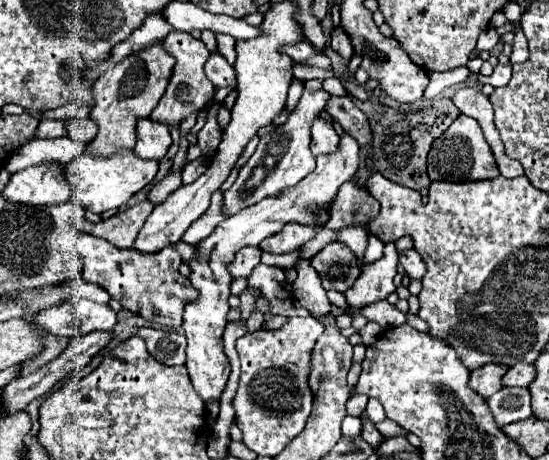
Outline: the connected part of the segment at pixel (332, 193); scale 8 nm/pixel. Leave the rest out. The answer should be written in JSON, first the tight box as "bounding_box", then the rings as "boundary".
{"bounding_box":[182,134,360,404],"boundary":[[[344,134],[340,140],[340,150],[330,156],[318,156],[316,168],[306,178],[302,178],[296,186],[290,186],[282,190],[278,196],[268,196],[262,202],[240,210],[238,214],[220,222],[206,240],[196,244],[198,258],[188,262],[188,266],[192,268],[190,274],[192,286],[198,288],[200,296],[196,302],[190,302],[184,310],[182,332],[188,338],[188,348],[186,348],[188,374],[196,392],[206,404],[220,402],[220,396],[230,376],[230,362],[222,350],[222,332],[228,324],[226,314],[230,310],[228,298],[230,298],[230,284],[232,284],[232,276],[226,270],[228,262],[234,258],[234,254],[240,248],[258,246],[264,238],[278,234],[288,222],[300,222],[312,226],[314,230],[322,230],[330,218],[330,206],[332,200],[336,198],[338,188],[344,182],[352,180],[358,168],[358,154],[360,154],[358,142],[352,140],[352,136]]]}

